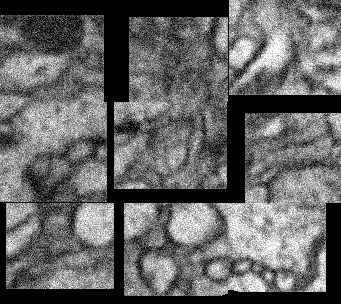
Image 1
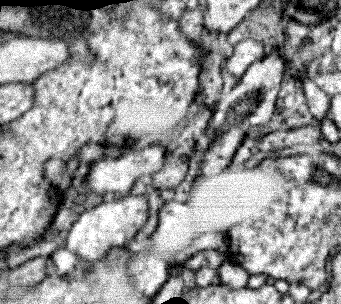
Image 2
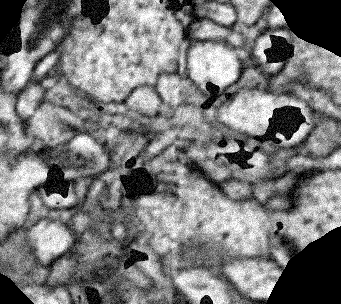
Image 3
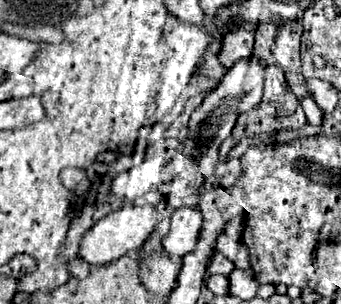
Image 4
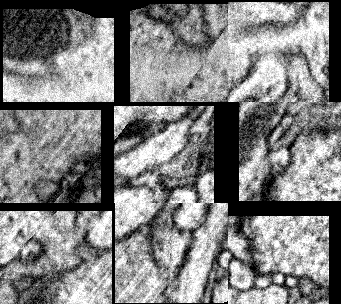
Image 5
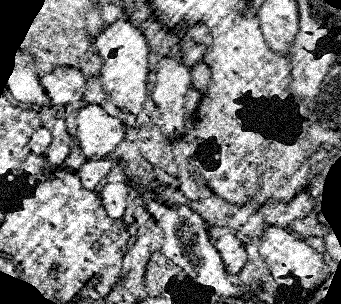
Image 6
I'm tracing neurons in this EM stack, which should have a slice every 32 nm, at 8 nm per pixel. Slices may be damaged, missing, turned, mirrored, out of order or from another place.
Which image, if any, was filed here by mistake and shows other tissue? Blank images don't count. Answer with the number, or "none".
none

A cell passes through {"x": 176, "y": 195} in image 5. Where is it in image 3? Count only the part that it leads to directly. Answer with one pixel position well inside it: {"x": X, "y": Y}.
{"x": 213, "y": 66}

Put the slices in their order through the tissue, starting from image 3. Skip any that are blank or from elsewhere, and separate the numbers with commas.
3, 1, 6, 2, 4, 5

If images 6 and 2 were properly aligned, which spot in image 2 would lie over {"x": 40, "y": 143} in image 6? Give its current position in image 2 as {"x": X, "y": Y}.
{"x": 211, "y": 276}

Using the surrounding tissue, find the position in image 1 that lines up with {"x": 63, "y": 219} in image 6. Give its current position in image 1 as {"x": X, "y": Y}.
{"x": 258, "y": 213}

